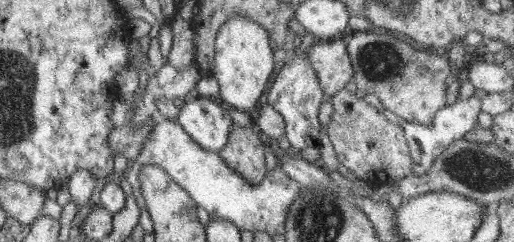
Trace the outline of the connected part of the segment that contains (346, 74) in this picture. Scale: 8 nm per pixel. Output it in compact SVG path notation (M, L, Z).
M344 38L311 42L306 51L311 68L318 76L325 95L332 97L353 77L353 64Z

